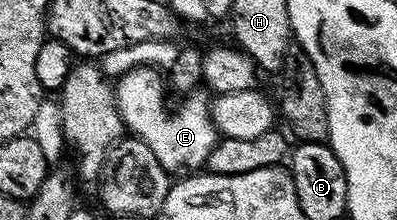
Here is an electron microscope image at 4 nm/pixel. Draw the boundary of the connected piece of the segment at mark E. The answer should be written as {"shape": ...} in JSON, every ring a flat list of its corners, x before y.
{"shape":[[139,67,130,70,115,82,116,106,124,120,124,128,129,134,146,143,158,163,169,174,180,175,185,171,200,171,207,166,208,155,218,140,218,130,212,121,212,107,207,92,193,91,173,113,168,113,164,102,166,81,161,70,156,67]]}

